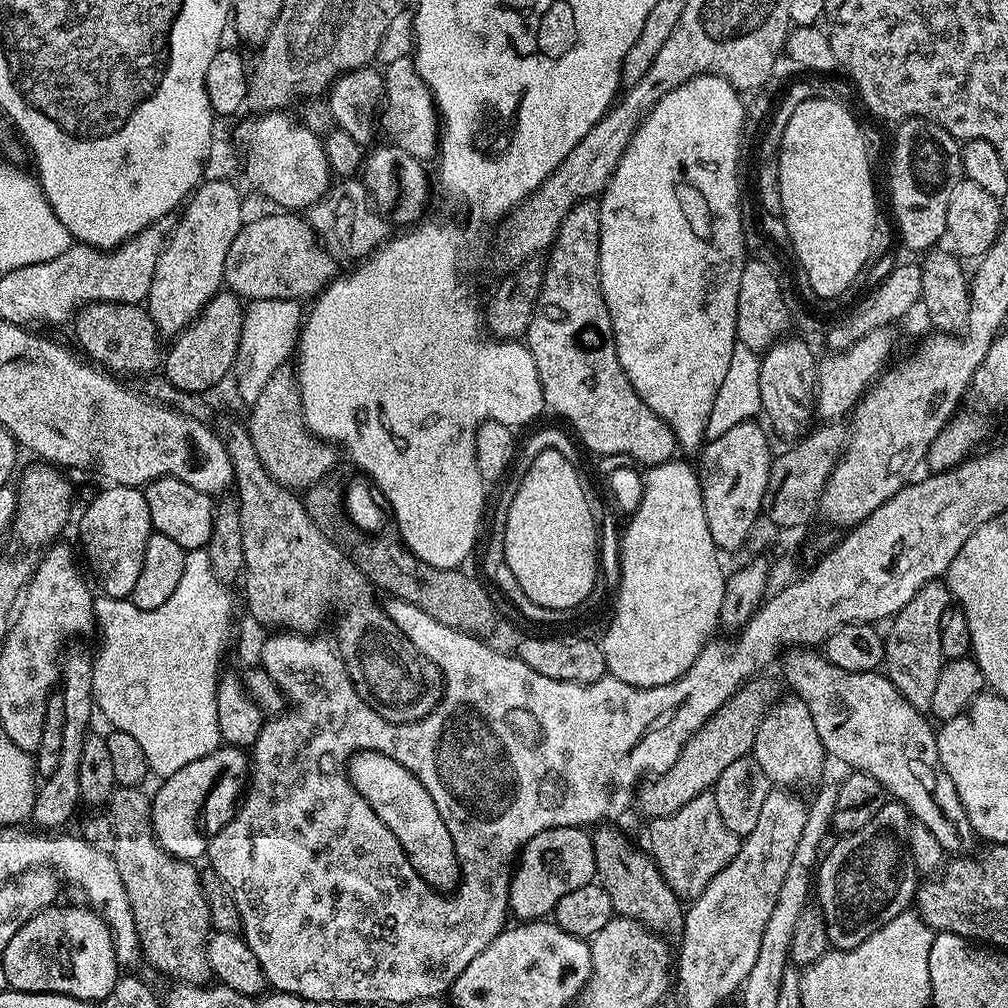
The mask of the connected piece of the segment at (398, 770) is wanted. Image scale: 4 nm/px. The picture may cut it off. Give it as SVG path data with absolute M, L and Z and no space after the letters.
M355 752L348 759L347 770L348 781L370 802L370 810L386 822L390 834L398 838L414 870L437 892L451 893L460 883L460 859L454 850L454 838L450 838L450 830L446 830L446 822L442 822L442 814L438 814L438 806L434 806L426 786L402 762L394 762L385 752Z

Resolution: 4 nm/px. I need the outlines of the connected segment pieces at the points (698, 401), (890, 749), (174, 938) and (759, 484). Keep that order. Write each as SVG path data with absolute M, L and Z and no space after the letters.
M696 76L692 80L688 80L682 86L678 86L674 90L670 90L670 94L666 94L659 102L648 111L648 117L640 124L640 128L630 138L630 146L626 146L626 154L622 154L622 158L618 162L618 166L614 170L612 180L607 188L604 189L599 197L600 201L600 281L602 282L602 294L606 302L606 310L610 310L610 322L614 330L614 338L616 339L616 349L618 350L618 362L622 366L622 370L626 370L626 374L630 378L630 382L634 386L634 390L638 394L638 398L642 398L642 402L646 402L646 406L650 406L650 410L654 410L654 414L658 414L658 418L662 418L674 430L676 435L676 443L681 449L696 448L699 449L705 443L704 431L706 424L710 422L710 410L714 410L714 398L718 398L718 386L722 386L722 378L726 378L726 370L730 367L730 354L734 354L734 346L738 342L736 339L736 315L738 314L738 286L742 282L742 270L746 253L744 253L744 220L740 217L740 180L736 177L736 163L742 157L742 137L745 132L746 104L742 100L741 93L730 82L723 80L721 76Z
M797 646L783 653L783 681L789 684L791 691L806 707L810 709L810 718L814 718L814 730L818 730L818 738L822 742L825 753L836 760L841 760L846 769L852 772L863 772L874 778L884 788L885 793L893 801L899 802L922 825L948 854L968 854L974 841L974 833L970 826L970 818L966 818L966 810L962 806L962 798L958 798L958 790L954 790L954 782L950 782L950 774L942 766L938 758L937 729L933 721L925 713L920 712L906 698L898 694L894 682L890 682L883 671L855 672L842 670L842 666L834 666L823 654L812 646Z
M117 786L112 792L106 805L106 815L112 823L112 829L116 837L114 838L114 850L110 853L112 861L118 866L118 874L122 877L122 886L126 886L126 898L130 898L130 910L134 910L134 926L138 926L138 938L140 939L140 955L145 961L149 960L158 971L164 976L173 976L171 979L176 982L196 982L201 979L200 967L203 969L206 964L206 949L208 947L208 937L213 931L212 919L210 918L210 906L206 906L204 891L200 885L201 869L193 861L183 860L177 856L172 856L166 849L156 841L155 834L152 833L152 802L149 793L144 793L143 787L122 788Z
M756 420L738 422L738 426L726 430L722 438L707 441L699 453L698 475L706 526L710 526L712 540L721 553L741 551L750 534L750 526L762 515L774 451L768 445L769 433L761 424Z

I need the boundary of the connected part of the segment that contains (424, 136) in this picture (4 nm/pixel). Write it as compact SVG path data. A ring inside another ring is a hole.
M412 56L398 58L398 62L390 62L383 69L384 94L382 97L382 120L384 116L384 132L397 148L406 150L415 160L428 162L435 157L440 143L442 121L436 111L436 103L432 101L432 92L426 82L418 74L416 61Z

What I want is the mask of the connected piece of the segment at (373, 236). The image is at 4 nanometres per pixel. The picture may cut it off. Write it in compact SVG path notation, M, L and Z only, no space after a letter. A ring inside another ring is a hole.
M344 178L333 183L328 193L318 198L318 202L314 202L311 208L307 209L306 219L316 231L316 238L324 245L324 249L341 261L355 261L375 252L390 236L389 221L372 203L368 188L360 178Z

